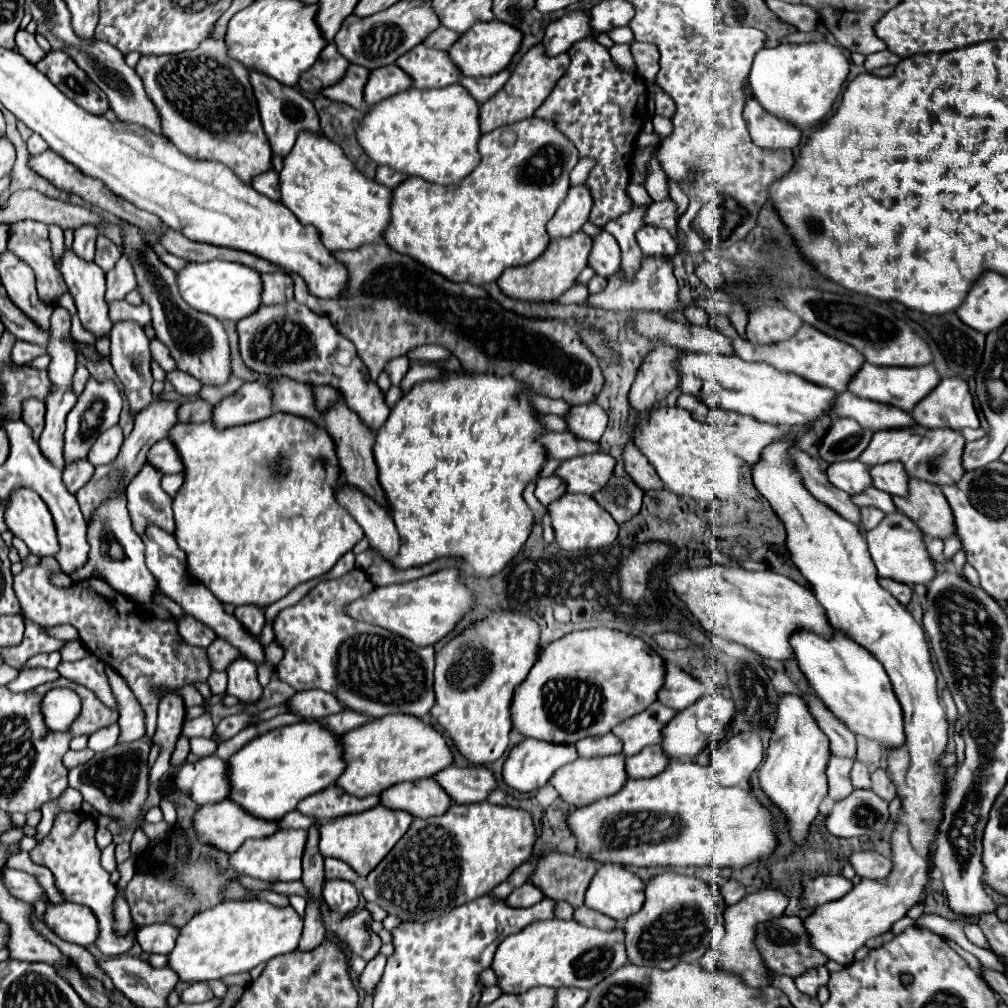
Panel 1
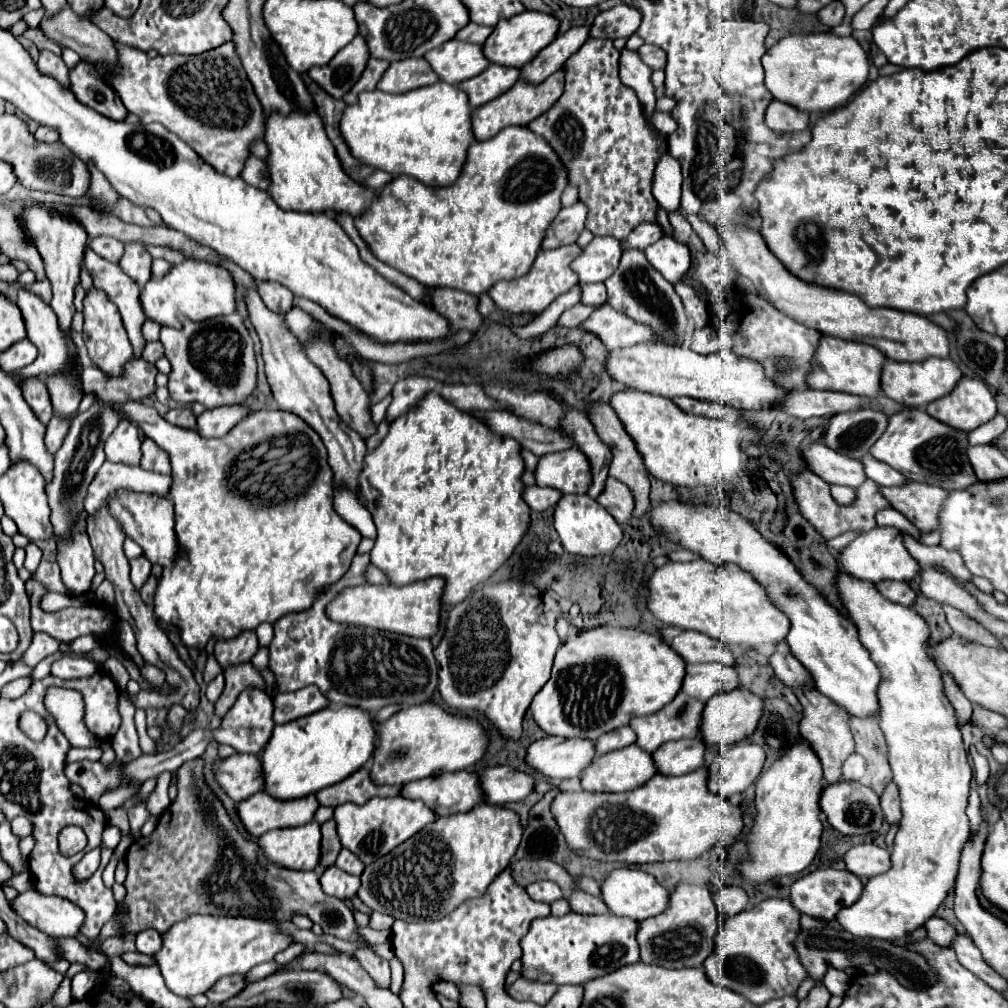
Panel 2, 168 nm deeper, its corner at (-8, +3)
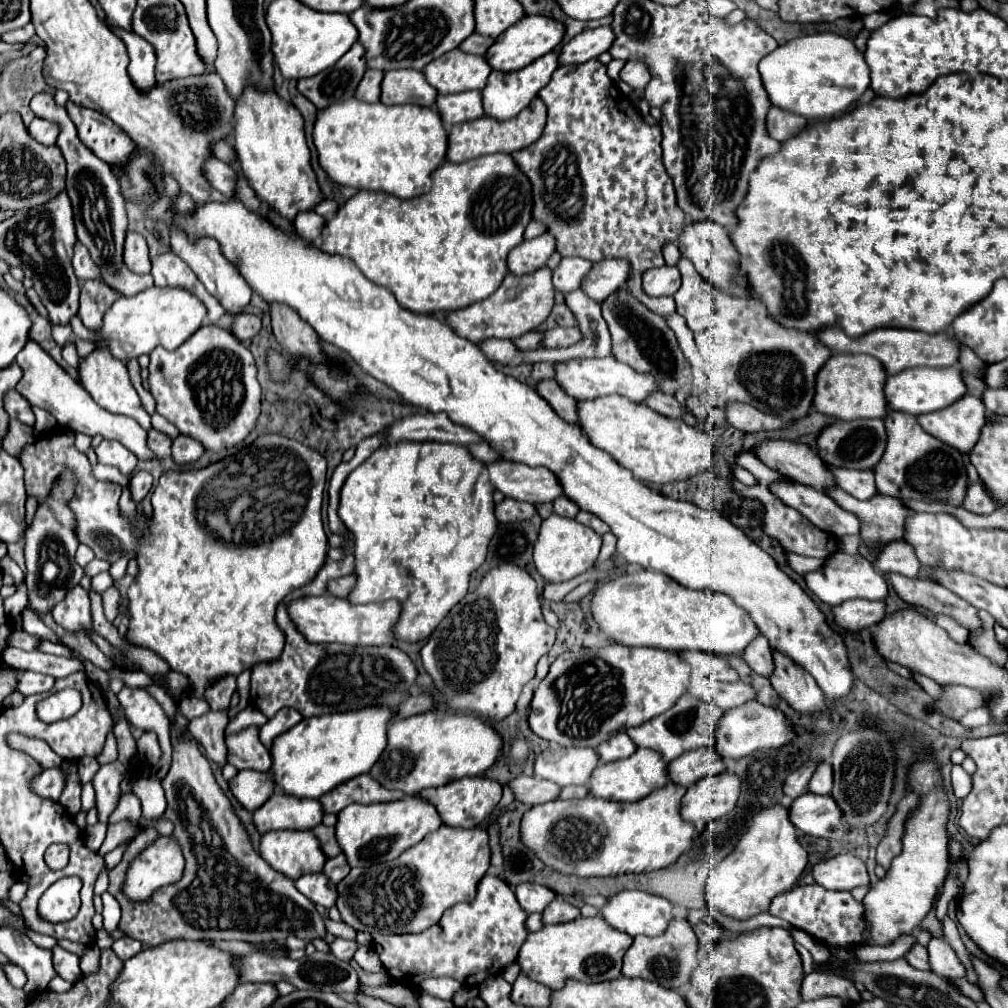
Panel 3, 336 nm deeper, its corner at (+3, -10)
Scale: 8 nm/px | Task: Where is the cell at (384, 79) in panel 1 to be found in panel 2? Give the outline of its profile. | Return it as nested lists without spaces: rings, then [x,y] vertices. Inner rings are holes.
[[[412,58],[390,64],[376,88],[388,94],[404,94],[408,90],[422,88],[434,82],[438,82],[438,76],[432,72],[428,62],[424,58]]]

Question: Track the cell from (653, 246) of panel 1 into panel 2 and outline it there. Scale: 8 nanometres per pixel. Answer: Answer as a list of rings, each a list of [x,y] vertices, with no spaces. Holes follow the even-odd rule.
[[[662,236],[656,244],[650,244],[644,254],[648,262],[672,284],[690,268],[690,250],[670,236]]]

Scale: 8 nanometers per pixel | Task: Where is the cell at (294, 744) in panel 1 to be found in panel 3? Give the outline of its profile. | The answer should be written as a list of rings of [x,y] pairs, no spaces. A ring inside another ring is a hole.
[[[369,707],[303,719],[273,741],[273,781],[287,795],[319,799],[337,785],[369,773],[387,745],[387,723],[395,717],[389,707]]]

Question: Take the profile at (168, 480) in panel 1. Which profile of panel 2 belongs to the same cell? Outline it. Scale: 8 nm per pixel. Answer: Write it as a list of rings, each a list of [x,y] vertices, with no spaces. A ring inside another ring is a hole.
[[[106,460],[100,466],[100,472],[94,478],[92,486],[88,486],[88,496],[84,498],[84,508],[86,508],[88,516],[92,516],[92,512],[100,508],[104,498],[108,498],[112,492],[116,492],[120,488],[130,488],[134,492],[146,492],[146,494],[158,494],[158,496],[166,498],[166,492],[170,490],[170,486],[172,486],[172,476],[146,472],[140,466],[112,464]]]

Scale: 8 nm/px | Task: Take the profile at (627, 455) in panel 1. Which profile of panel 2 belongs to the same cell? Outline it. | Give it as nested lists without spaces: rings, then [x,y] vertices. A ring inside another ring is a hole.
[[[594,404],[592,412],[588,412],[588,418],[594,422],[600,438],[612,448],[614,460],[610,464],[610,476],[622,480],[624,484],[628,484],[632,488],[634,498],[638,502],[634,508],[634,516],[642,516],[646,512],[646,494],[650,492],[650,476],[648,476],[648,472],[644,472],[644,462],[640,460],[640,454],[636,452],[636,444],[632,444],[632,436],[628,436],[628,432],[624,432],[620,418],[616,416],[616,412],[612,412],[612,408],[608,404]]]

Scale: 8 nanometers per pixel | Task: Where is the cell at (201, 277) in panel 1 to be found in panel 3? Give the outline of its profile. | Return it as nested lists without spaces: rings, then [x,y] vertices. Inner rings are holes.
[[[151,287],[133,297],[119,297],[113,303],[109,313],[105,313],[101,329],[97,329],[101,341],[95,341],[95,347],[105,347],[123,363],[139,355],[149,355],[157,345],[173,351],[205,323],[205,315],[205,305],[193,293],[185,289]]]

